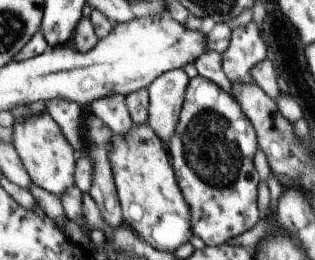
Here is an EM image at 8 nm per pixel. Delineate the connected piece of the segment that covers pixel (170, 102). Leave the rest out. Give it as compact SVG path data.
M176 68L154 78L145 88L148 93L145 123L152 128L164 147L174 135L188 80L182 68Z

